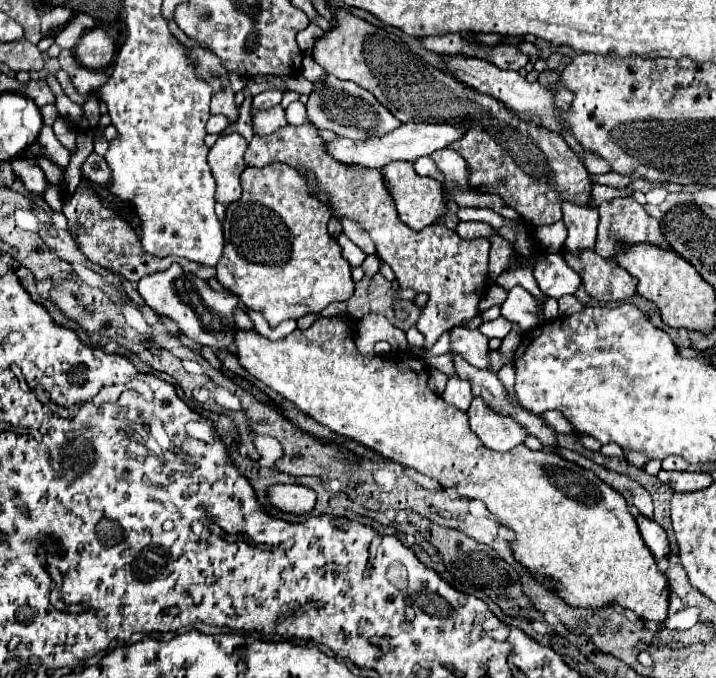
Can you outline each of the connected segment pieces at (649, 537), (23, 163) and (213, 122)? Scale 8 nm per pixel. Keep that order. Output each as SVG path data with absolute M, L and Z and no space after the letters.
M641 514L637 516L637 524L639 524L641 536L643 536L645 544L649 546L649 550L653 552L653 556L659 558L659 560L667 560L669 554L671 554L667 532L655 520L649 520L649 518L641 516Z
M13 160L11 162L13 164L13 170L15 170L15 174L23 180L23 184L25 184L25 188L31 192L31 194L35 194L35 196L45 196L45 188L47 188L47 178L45 178L45 174L43 174L43 170L37 166L37 162L33 162L33 160Z
M211 116L207 122L207 132L211 134L221 134L227 126L227 118L225 116Z

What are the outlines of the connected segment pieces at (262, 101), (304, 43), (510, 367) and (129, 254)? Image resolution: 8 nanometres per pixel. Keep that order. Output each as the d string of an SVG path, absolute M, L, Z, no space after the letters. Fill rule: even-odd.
M279 88L279 90L265 90L257 96L253 96L253 108L271 108L275 104L281 102L283 94L287 92L287 88Z
M309 24L305 30L301 30L301 32L297 34L299 48L301 48L305 54L311 54L311 50L313 50L315 42L317 42L323 34L325 34L325 32L323 32L317 24Z
M505 364L501 370L499 370L499 378L501 382L505 384L505 388L511 392L513 388L513 382L515 382L515 367L513 364Z
M79 184L77 192L73 194L71 200L65 200L63 204L63 214L67 216L71 228L77 232L77 246L79 250L95 264L103 266L105 270L111 270L113 274L117 276L125 276L127 280L131 282L137 282L139 278L143 276L149 276L149 274L155 274L155 272L161 272L161 270L167 270L173 262L179 264L183 270L189 270L189 272L195 272L199 278L213 278L215 276L215 268L207 268L203 264L195 264L195 262L189 262L185 258L149 258L149 254L145 254L141 250L141 242L135 234L135 230L121 218L117 216L113 210L105 208L101 204L101 200L97 198L95 190L85 186L85 184ZM77 218L85 218L85 222L89 222L89 234L81 234L81 230L77 230Z

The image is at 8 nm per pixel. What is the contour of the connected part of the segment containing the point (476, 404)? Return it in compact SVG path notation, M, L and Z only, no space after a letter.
M475 398L471 402L471 408L467 412L469 416L469 424L471 424L471 430L479 436L479 440L489 448L489 450L499 450L499 452L507 452L519 444L523 444L525 436L525 428L523 426L517 426L517 422L509 420L509 416L503 416L503 414L497 414L495 410L491 410L489 406L485 406L485 402L481 398Z

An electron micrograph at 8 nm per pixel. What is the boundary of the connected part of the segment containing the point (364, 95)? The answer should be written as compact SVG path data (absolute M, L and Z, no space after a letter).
M327 76L325 82L315 82L315 90L307 102L307 114L317 128L327 128L335 134L347 134L347 138L367 138L369 134L385 134L399 126L399 120L375 100L375 96L353 82Z

